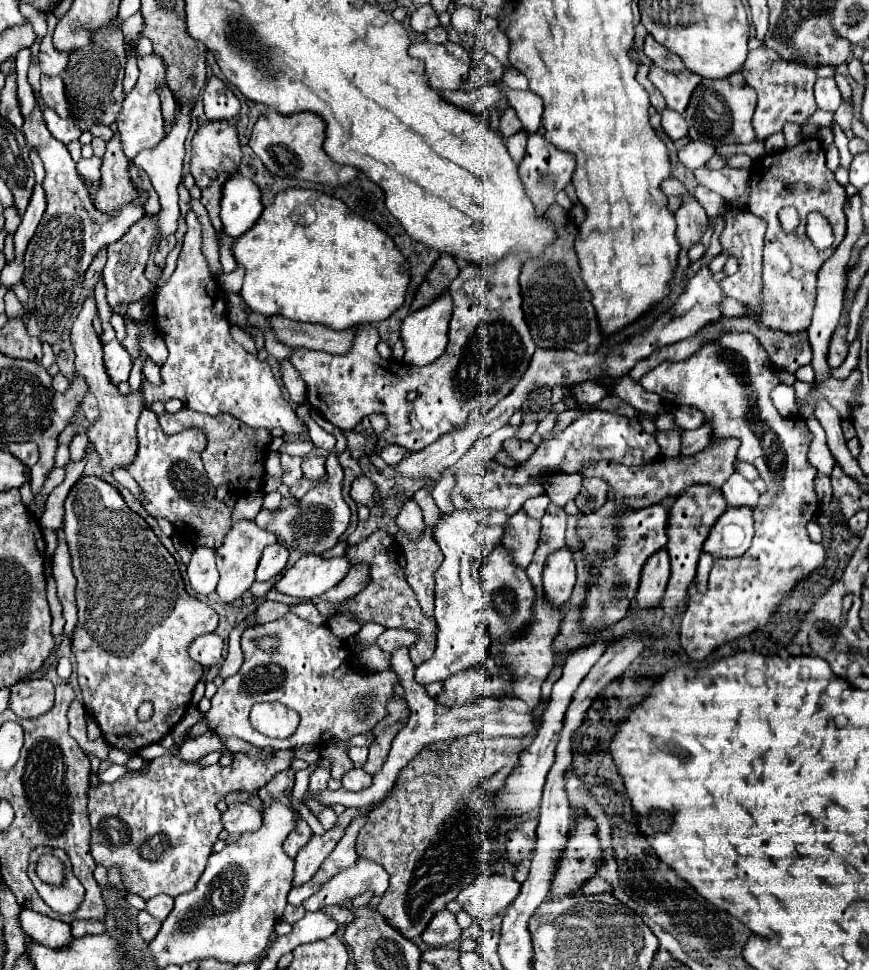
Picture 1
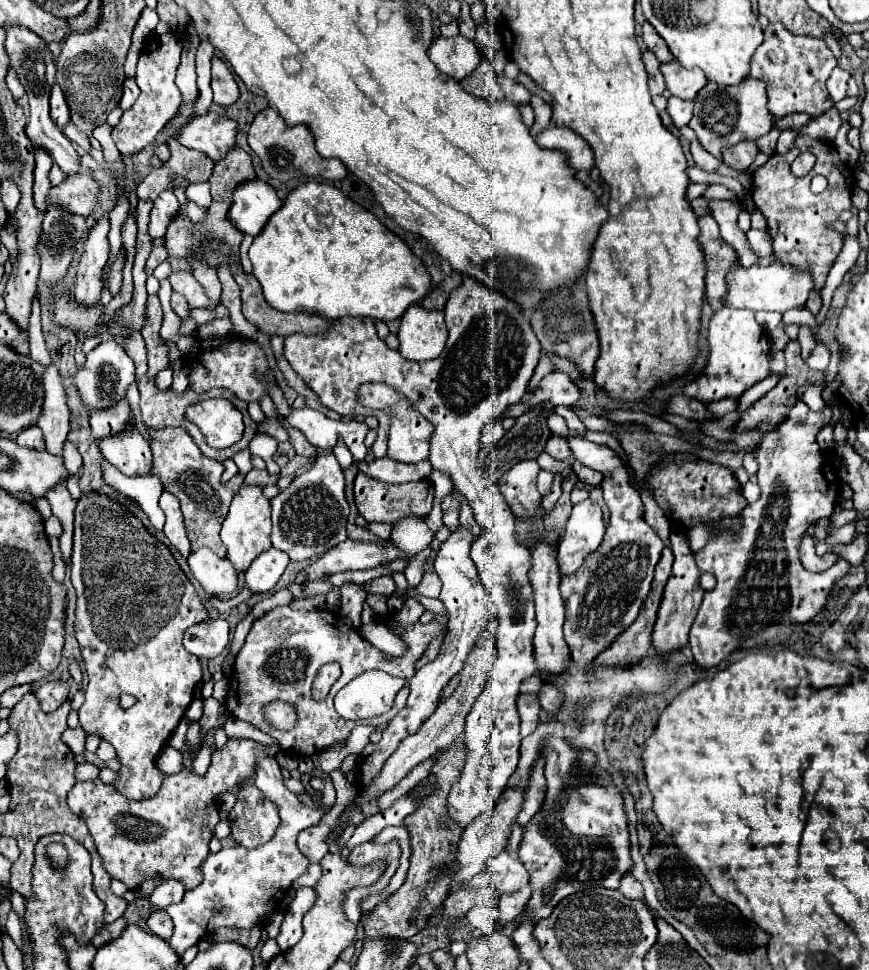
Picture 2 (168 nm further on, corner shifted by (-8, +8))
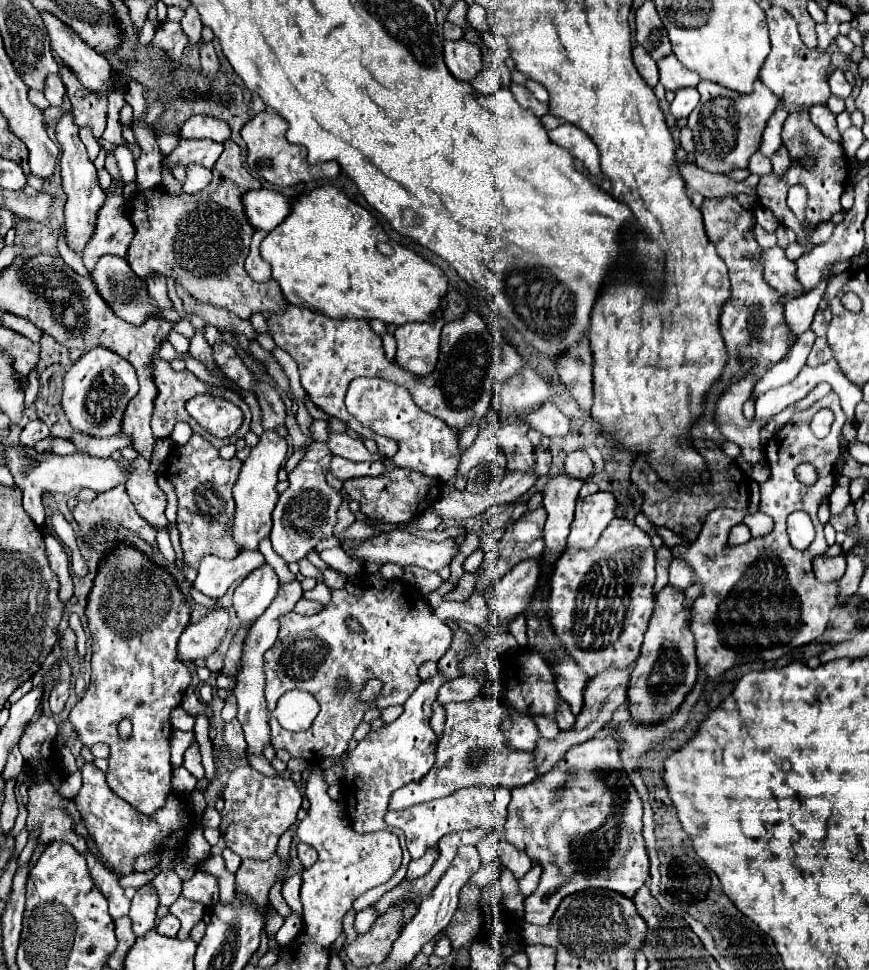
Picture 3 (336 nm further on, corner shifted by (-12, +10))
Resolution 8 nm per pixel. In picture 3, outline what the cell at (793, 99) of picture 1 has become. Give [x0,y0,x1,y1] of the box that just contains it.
[760,7,832,111]

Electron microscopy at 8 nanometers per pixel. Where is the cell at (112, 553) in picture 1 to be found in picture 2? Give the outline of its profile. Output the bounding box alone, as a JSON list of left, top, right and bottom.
[72,493,208,799]

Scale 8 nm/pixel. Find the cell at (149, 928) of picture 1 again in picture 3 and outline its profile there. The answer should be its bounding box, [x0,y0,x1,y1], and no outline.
[156,913,180,937]

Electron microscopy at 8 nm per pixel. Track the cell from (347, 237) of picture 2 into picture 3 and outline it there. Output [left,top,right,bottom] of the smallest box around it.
[244,185,448,325]

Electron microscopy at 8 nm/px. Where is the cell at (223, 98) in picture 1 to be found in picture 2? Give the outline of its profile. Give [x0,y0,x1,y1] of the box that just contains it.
[212,57,238,105]

